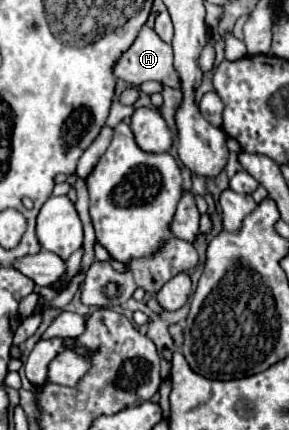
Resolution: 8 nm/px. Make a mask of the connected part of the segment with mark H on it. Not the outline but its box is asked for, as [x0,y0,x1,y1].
[114,25,179,88]

